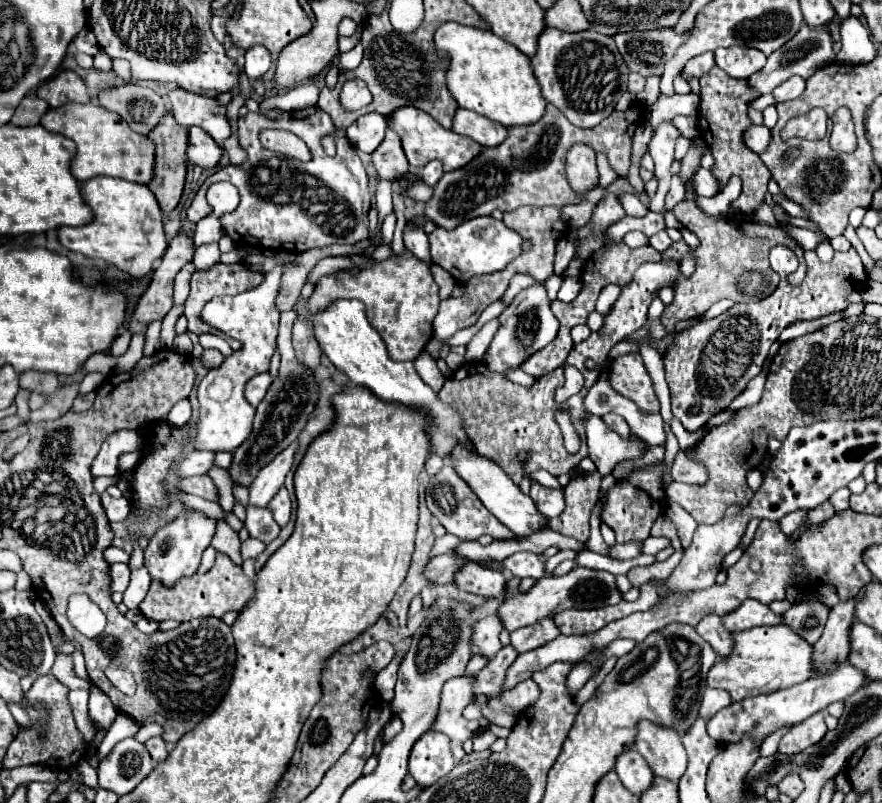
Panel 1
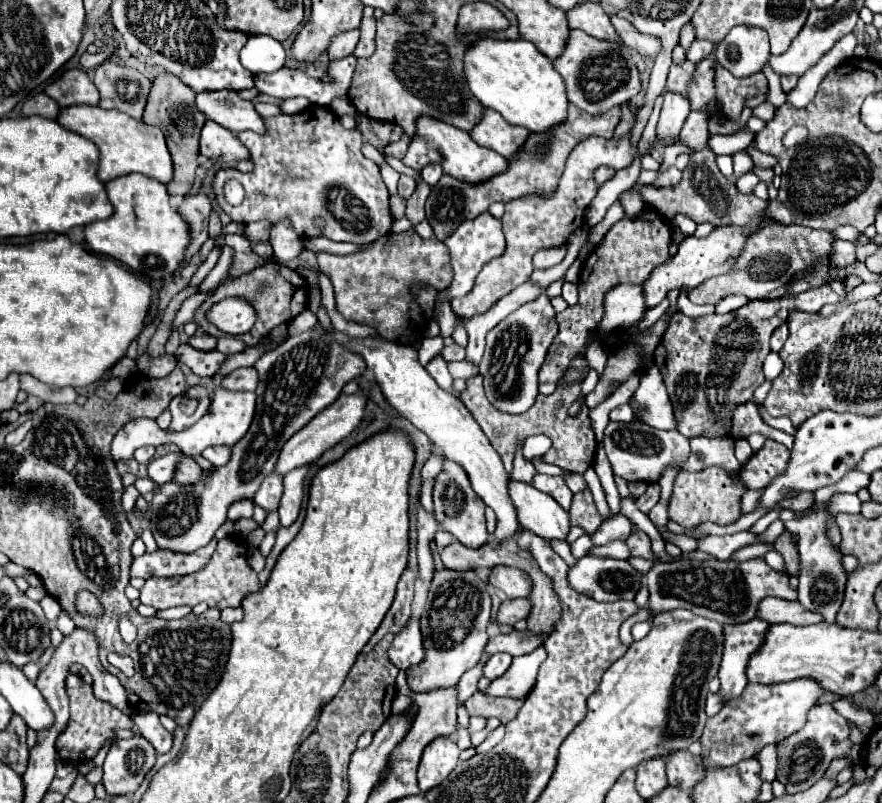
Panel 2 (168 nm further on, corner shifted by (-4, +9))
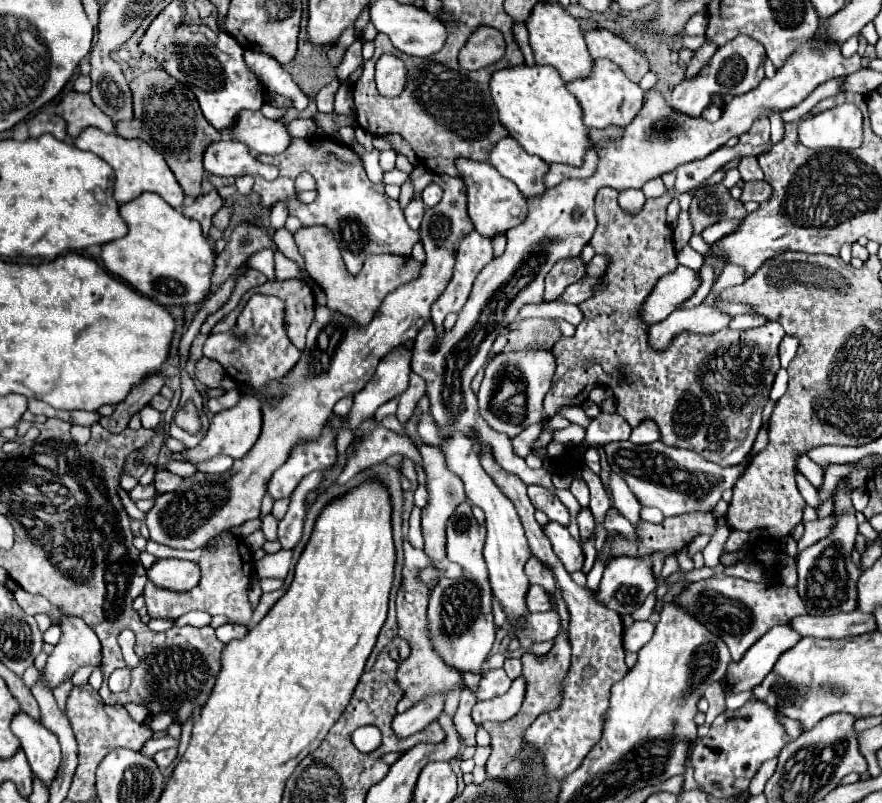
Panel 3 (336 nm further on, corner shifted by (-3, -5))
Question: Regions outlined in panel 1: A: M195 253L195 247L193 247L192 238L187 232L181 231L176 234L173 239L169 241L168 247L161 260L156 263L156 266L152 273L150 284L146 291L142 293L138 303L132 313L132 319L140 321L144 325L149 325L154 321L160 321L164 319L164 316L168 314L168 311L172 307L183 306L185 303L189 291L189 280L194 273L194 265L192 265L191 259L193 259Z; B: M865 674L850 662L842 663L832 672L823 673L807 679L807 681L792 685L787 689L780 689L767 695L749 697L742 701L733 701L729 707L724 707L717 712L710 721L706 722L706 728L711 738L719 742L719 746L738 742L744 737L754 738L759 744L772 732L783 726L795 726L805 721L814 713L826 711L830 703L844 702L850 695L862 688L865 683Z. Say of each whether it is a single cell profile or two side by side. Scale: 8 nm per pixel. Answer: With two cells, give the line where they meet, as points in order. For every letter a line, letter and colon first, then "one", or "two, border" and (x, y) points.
A: two, border (190, 262), (174, 277), (172, 283), (173, 305)
B: one

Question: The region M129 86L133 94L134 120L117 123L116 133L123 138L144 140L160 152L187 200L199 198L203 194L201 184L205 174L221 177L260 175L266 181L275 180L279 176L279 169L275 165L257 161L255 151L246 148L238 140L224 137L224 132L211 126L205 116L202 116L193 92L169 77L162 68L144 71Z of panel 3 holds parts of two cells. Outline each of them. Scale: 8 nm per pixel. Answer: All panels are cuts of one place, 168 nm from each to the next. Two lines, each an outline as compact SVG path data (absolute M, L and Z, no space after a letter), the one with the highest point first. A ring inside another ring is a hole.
M160 67L144 71L136 76L129 86L133 94L134 120L117 123L116 133L123 138L138 138L150 144L165 157L187 200L199 198L203 194L201 184L206 174L202 161L203 153L209 144L221 140L224 132L211 126L205 116L202 116L193 92L169 77Z
M223 137L207 146L203 153L203 166L206 174L221 177L239 177L241 175L260 175L266 181L279 176L275 165L266 165L257 161L255 151L246 148L238 140Z

